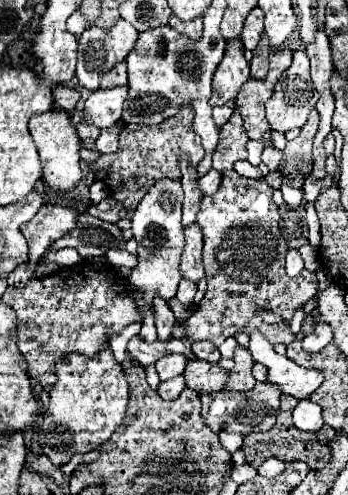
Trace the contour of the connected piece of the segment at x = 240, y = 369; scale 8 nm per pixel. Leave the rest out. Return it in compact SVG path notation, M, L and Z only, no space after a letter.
M236 346L234 362L236 362L236 366L230 372L230 376L228 376L226 388L234 390L234 392L248 392L248 390L252 390L256 380L252 378L252 364L254 364L254 360L252 360L250 352L246 348L242 348L242 346Z

